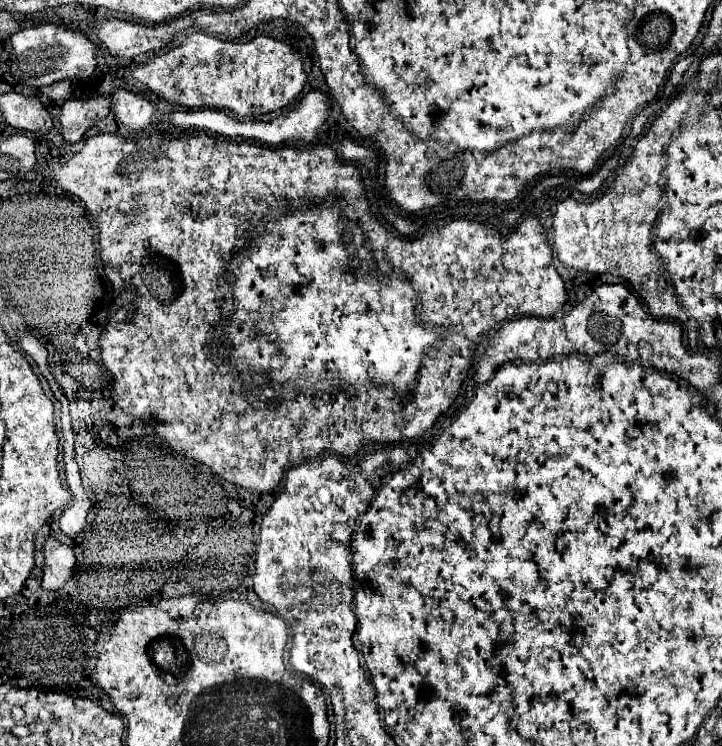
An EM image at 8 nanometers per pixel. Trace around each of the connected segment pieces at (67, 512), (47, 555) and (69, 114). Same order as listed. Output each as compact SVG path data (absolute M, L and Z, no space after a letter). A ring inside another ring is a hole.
M66 439L66 449L64 449L64 463L66 463L66 483L72 493L72 503L68 509L64 509L64 515L60 517L60 529L70 539L76 539L80 535L80 531L86 527L90 497L80 481L80 467L74 459L74 451L72 451L68 439Z
M46 539L42 553L44 553L42 587L48 591L58 591L74 575L74 565L76 565L74 551L54 539Z
M96 95L96 99L68 99L60 111L62 137L78 143L96 121L110 113L110 95Z

